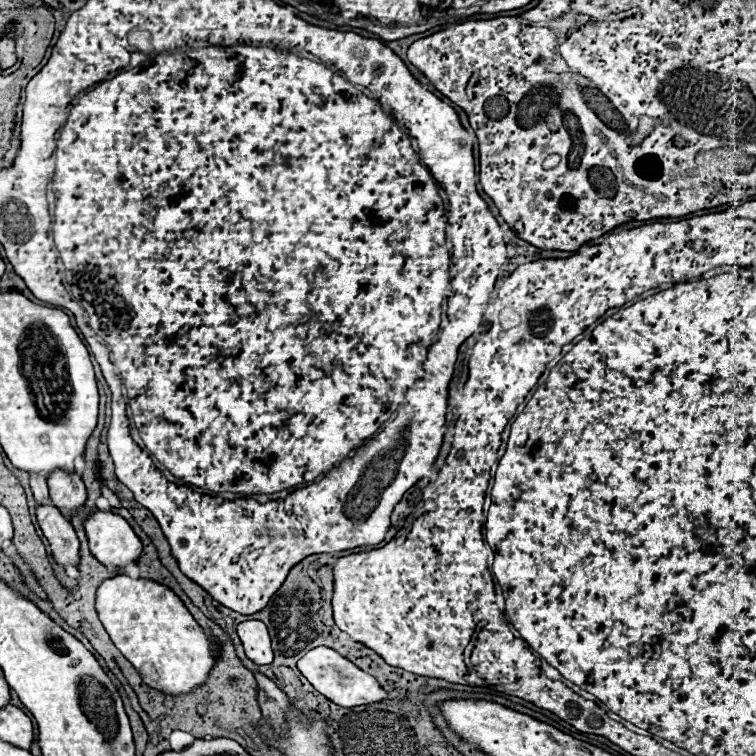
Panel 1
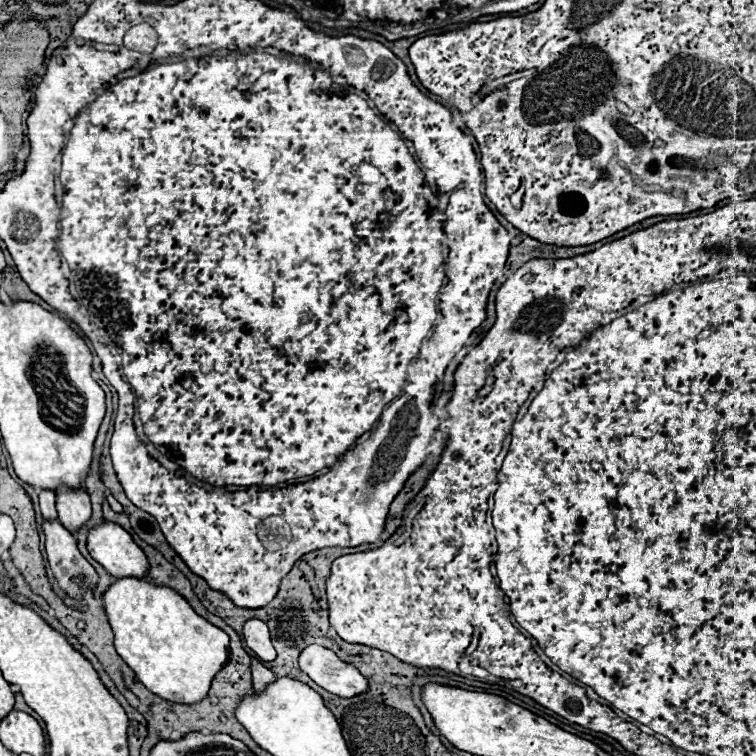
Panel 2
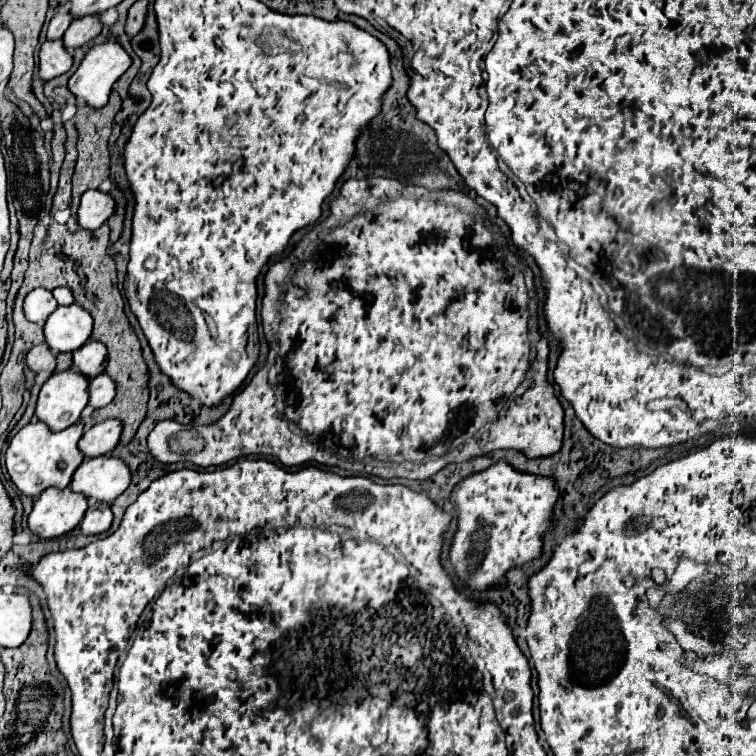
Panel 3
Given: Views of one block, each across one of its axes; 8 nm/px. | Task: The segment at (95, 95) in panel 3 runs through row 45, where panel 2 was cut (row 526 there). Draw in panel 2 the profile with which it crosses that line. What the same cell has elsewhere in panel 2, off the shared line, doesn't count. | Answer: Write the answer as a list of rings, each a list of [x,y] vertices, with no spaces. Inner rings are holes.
[[[104,522],[90,530],[88,534],[88,550],[90,556],[106,568],[106,572],[114,578],[142,578],[148,574],[148,558],[140,546],[134,544],[132,536],[114,522]]]

